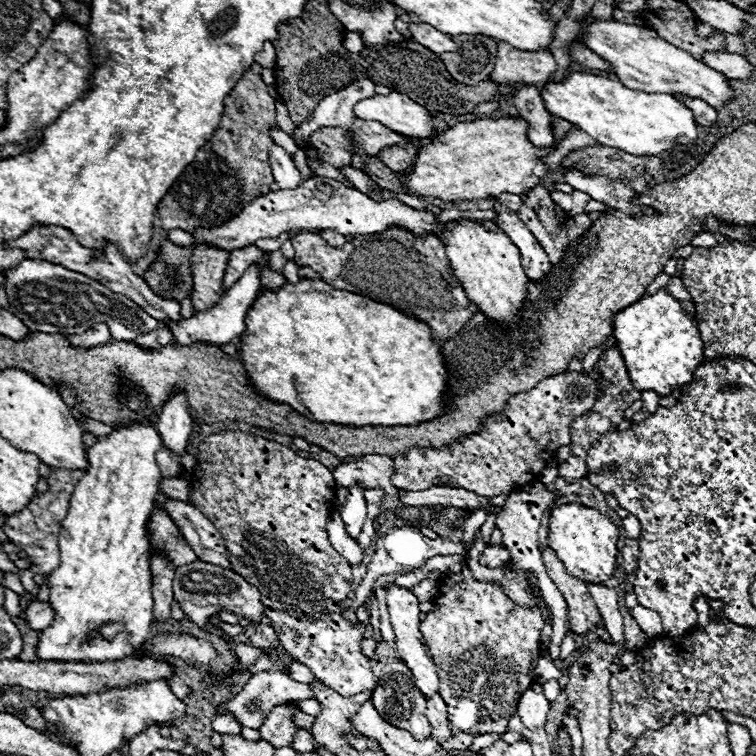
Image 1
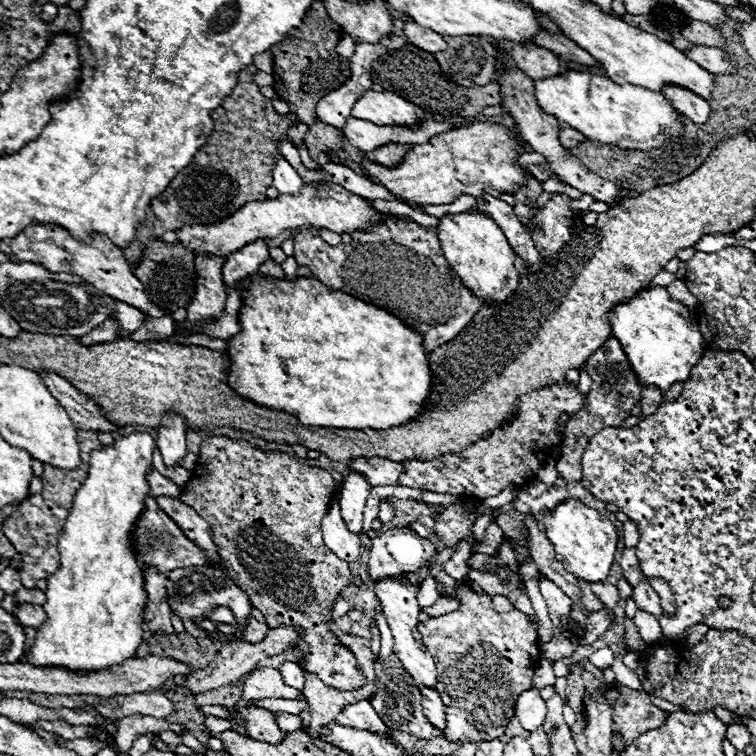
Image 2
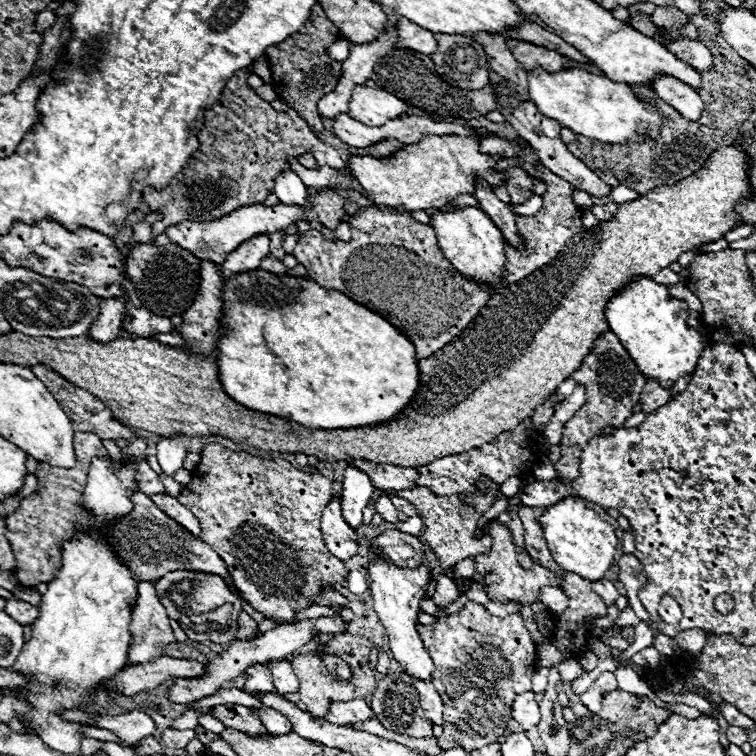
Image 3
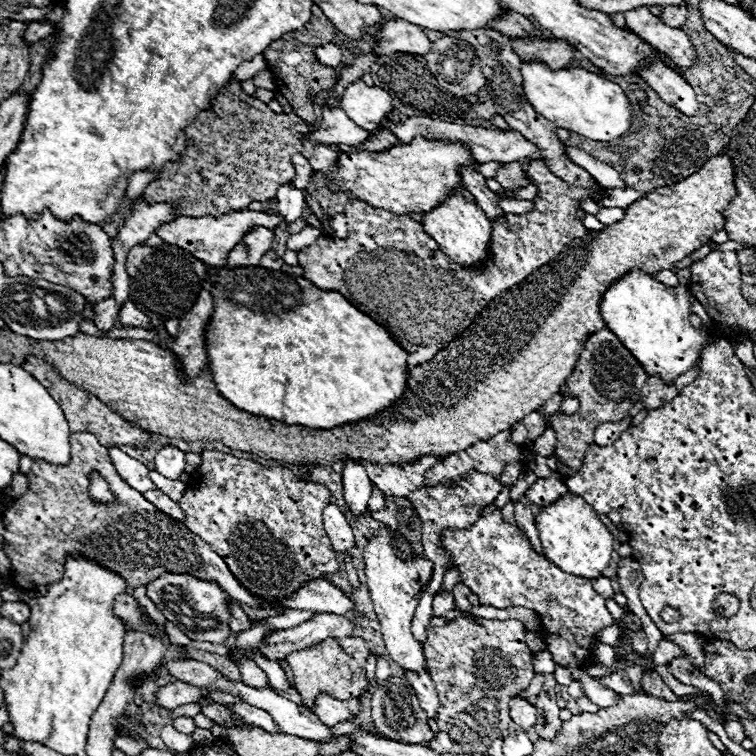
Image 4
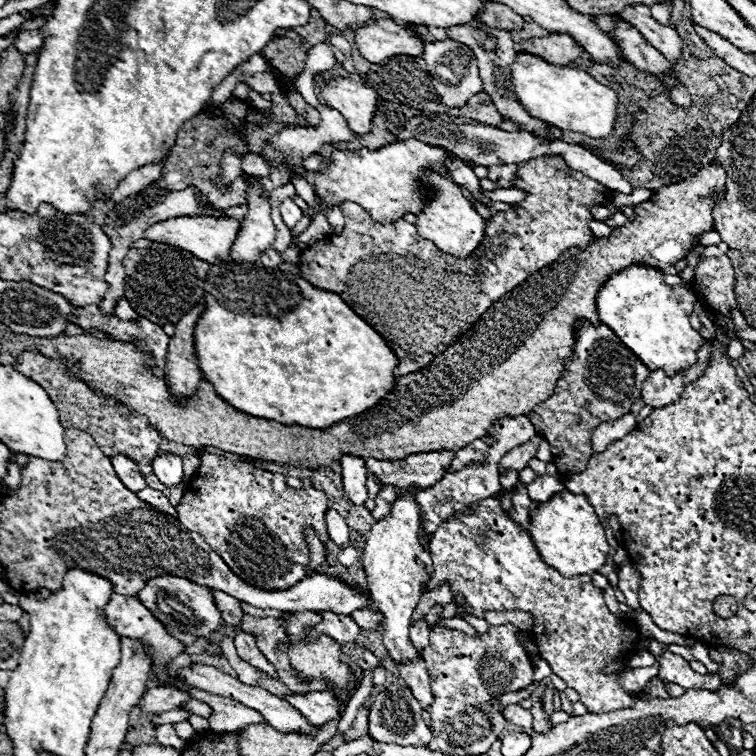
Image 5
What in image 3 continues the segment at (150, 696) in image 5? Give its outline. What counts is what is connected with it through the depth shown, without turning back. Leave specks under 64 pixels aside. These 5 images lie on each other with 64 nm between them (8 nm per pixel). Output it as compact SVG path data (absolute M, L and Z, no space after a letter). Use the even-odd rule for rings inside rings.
M320 616L320 618L312 618L312 620L302 620L298 624L286 624L286 626L278 626L270 632L266 632L264 636L252 640L252 642L242 642L236 640L228 652L222 652L214 662L208 664L208 674L204 674L204 678L198 680L176 680L174 686L168 688L168 700L174 704L188 704L188 702L196 702L200 698L206 698L210 694L214 694L216 690L220 690L228 680L244 674L244 670L248 666L252 666L252 662L262 664L262 662L276 662L286 658L288 654L292 654L294 650L306 646L308 642L312 642L314 632L324 634L340 634L346 632L346 622L340 616Z

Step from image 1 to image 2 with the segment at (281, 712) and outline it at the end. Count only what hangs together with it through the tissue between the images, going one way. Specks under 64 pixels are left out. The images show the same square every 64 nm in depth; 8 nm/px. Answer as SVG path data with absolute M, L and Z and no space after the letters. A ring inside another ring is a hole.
M228 706L232 718L228 718L232 724L242 724L250 738L264 740L264 742L280 742L284 738L284 732L278 730L274 716L268 710L262 708L238 708Z

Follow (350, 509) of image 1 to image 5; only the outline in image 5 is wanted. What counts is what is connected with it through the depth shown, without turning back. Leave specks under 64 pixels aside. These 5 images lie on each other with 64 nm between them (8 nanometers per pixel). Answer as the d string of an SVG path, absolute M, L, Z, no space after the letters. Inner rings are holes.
M342 456L340 464L342 464L342 482L344 482L346 498L356 506L364 506L364 502L368 498L368 490L366 490L368 470L366 470L364 460L352 458L352 456Z

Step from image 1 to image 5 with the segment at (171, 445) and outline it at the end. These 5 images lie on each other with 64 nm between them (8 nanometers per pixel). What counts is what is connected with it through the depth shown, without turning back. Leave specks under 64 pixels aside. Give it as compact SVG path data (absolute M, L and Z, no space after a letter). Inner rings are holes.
M164 454L164 456L158 456L154 462L152 462L152 468L154 468L154 474L156 478L164 484L164 486L176 486L182 482L182 458L178 456L172 456L172 454Z

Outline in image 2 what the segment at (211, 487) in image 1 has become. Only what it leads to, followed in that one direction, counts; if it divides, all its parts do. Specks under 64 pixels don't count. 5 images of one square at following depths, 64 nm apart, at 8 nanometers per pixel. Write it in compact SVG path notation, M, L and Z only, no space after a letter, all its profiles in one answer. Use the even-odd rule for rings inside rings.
M214 436L214 438L208 438L208 440L202 442L200 454L198 454L198 462L196 462L196 466L194 466L194 470L192 470L192 478L184 484L182 494L180 494L178 498L180 498L180 502L192 506L192 508L208 522L210 532L212 532L212 540L214 540L214 544L216 544L216 548L218 548L218 554L220 554L222 562L224 562L224 564L222 564L224 570L226 570L228 576L248 594L252 606L258 608L258 610L266 616L266 624L268 624L270 628L276 628L276 626L300 626L300 628L304 628L304 632L306 632L306 634L304 634L304 642L300 642L298 650L302 650L302 660L306 662L306 668L308 668L310 672L314 672L322 682L328 682L328 686L336 686L336 688L340 688L340 690L354 690L356 686L364 684L364 678L362 678L362 674L358 672L354 654L352 654L348 648L340 646L336 634L330 630L330 626L334 624L334 620L332 620L330 614L328 614L328 608L332 608L334 602L340 598L340 590L346 588L346 586L350 584L350 580L352 580L348 562L344 562L344 560L340 560L336 554L332 554L332 552L326 548L324 540L322 540L322 528L320 528L320 524L322 524L322 518L324 518L326 510L330 508L332 496L336 496L336 494L334 494L334 480L332 480L332 476L330 476L328 472L324 472L322 468L304 466L304 464L300 464L296 458L292 458L292 456L288 456L288 454L284 454L284 452L262 452L262 450L250 446L250 442L244 442L244 440L236 442L236 440L230 440L230 438L224 438L224 436Z

